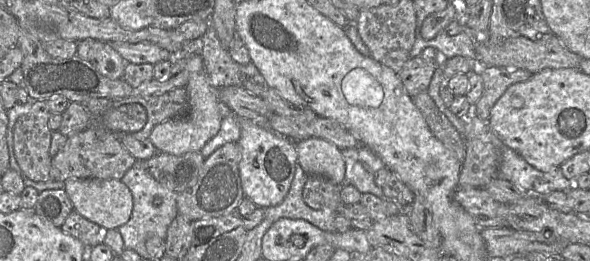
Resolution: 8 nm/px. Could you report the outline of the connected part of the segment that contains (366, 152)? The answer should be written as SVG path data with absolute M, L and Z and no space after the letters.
M364 145L342 150L345 160L345 185L355 186L359 192L385 198L382 187L375 183L375 173L385 166L380 156Z

